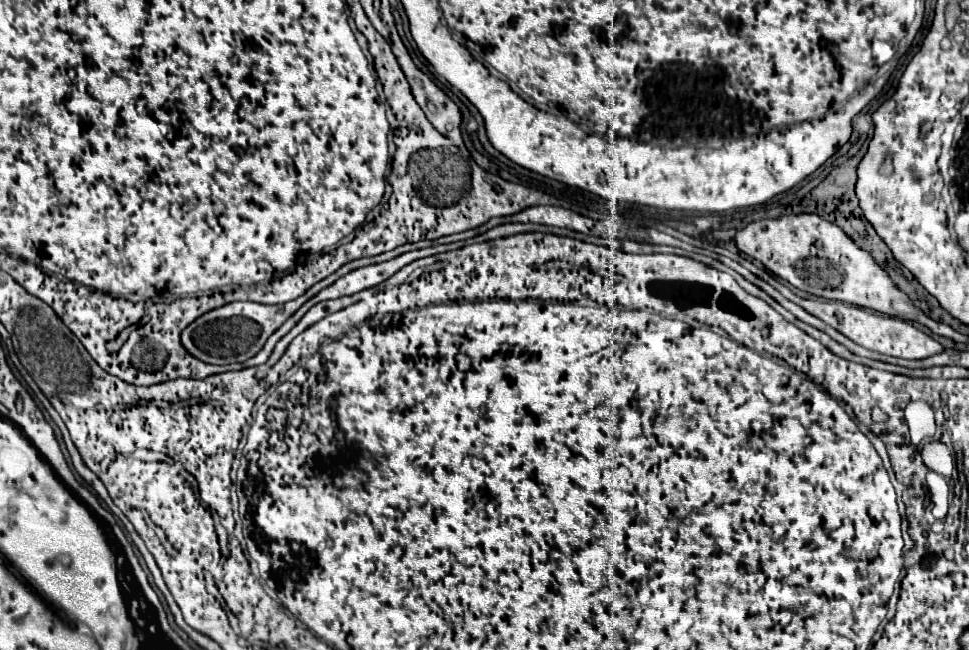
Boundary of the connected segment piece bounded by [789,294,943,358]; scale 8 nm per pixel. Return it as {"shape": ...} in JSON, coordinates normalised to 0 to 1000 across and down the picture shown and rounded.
{"shape":[[[814,452],[814,462],[825,468],[835,483],[847,489],[856,502],[864,505],[866,511],[870,511],[880,526],[884,526],[893,535],[905,538],[909,545],[920,545],[920,548],[928,548],[928,551],[957,551],[957,548],[971,542],[971,535],[973,535],[969,526],[965,526],[953,508],[944,505],[940,495],[930,492],[930,489],[911,486],[911,483],[905,483],[905,480],[899,480],[899,477],[893,477],[893,474],[884,474],[884,471],[870,468],[870,465],[860,465],[860,462],[831,462],[822,452]]]}

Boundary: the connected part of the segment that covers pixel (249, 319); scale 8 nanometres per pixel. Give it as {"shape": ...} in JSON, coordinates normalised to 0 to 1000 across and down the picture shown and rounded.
{"shape":[[[309,455],[302,465],[288,468],[288,471],[276,471],[276,468],[265,468],[265,465],[238,465],[228,474],[222,474],[207,489],[203,489],[191,511],[187,514],[189,532],[203,548],[205,554],[214,560],[240,560],[240,557],[253,557],[261,551],[276,520],[298,489],[302,480],[315,468],[319,455]]]}

